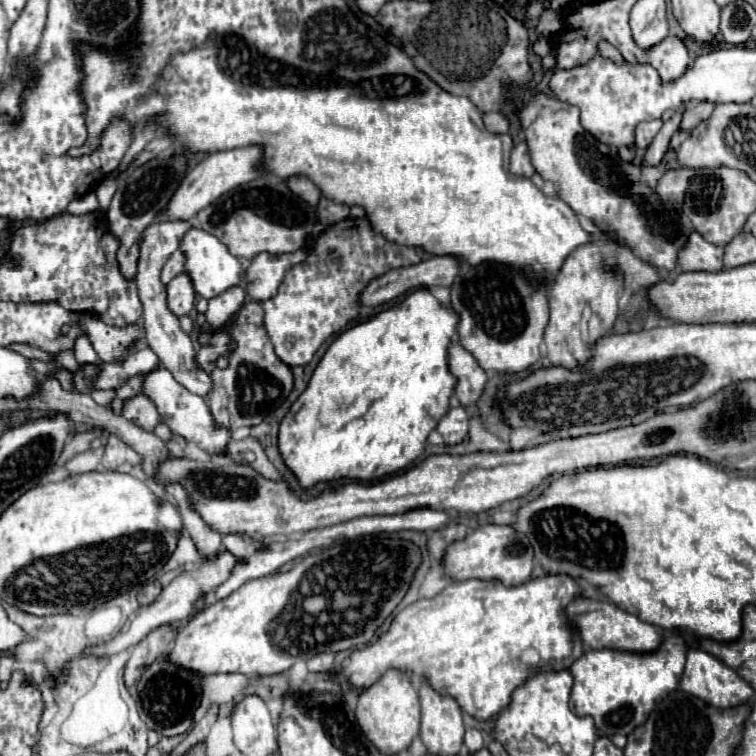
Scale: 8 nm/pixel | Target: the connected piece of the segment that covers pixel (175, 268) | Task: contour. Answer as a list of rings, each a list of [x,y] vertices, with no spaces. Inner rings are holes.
[[[177,250],[177,252],[173,252],[173,256],[169,258],[169,262],[163,266],[163,272],[161,272],[161,280],[163,280],[163,284],[167,284],[173,276],[181,274],[183,268],[185,268],[185,252]]]

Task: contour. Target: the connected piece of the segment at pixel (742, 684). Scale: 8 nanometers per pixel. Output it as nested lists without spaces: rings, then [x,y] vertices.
[[[689,650],[687,652],[687,664],[685,664],[685,672],[683,672],[679,686],[685,692],[705,700],[707,704],[711,704],[715,708],[739,706],[755,696],[755,690],[741,676],[737,676],[737,672],[733,672],[731,668],[725,668],[725,664],[721,664],[715,656],[703,652],[703,650]]]

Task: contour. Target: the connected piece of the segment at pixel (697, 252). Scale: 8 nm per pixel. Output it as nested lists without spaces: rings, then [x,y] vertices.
[[[693,232],[687,246],[679,252],[679,272],[719,272],[723,270],[723,254],[723,246],[715,246],[707,242],[699,232]]]

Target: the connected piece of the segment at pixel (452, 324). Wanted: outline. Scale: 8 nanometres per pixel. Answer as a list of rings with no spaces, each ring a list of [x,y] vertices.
[[[417,288],[415,292],[411,292],[403,302],[399,302],[397,306],[391,306],[375,316],[371,316],[365,322],[355,324],[353,328],[347,328],[345,332],[341,332],[331,346],[327,348],[327,352],[323,354],[323,358],[319,360],[305,392],[295,400],[295,404],[291,406],[289,414],[285,414],[281,428],[279,428],[279,450],[281,456],[285,460],[285,464],[289,466],[289,470],[297,476],[299,484],[303,488],[311,488],[317,482],[333,482],[339,478],[349,478],[349,480],[375,480],[381,476],[389,476],[395,474],[403,468],[407,468],[413,460],[417,460],[423,450],[425,450],[425,440],[429,436],[429,432],[439,424],[439,420],[445,416],[445,412],[449,410],[449,398],[455,392],[457,386],[457,378],[451,374],[449,370],[449,346],[457,334],[457,324],[459,324],[459,314],[451,308],[451,306],[443,306],[427,288]]]

